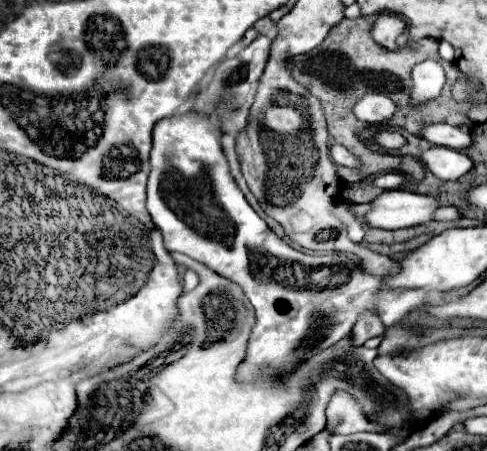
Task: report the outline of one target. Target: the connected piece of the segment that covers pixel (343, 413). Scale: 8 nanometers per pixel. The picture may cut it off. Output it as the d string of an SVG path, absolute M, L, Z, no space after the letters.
M344 391L332 395L326 415L328 415L326 427L336 435L348 435L358 431L376 431L376 433L384 431L382 427L368 423L362 415L362 407L354 401L354 397L350 397Z

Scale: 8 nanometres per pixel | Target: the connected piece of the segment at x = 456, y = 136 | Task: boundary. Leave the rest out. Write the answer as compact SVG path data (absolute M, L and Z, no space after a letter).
M448 123L424 125L420 129L420 137L430 141L432 145L442 145L452 149L466 149L470 145L470 133L460 127L452 127Z

